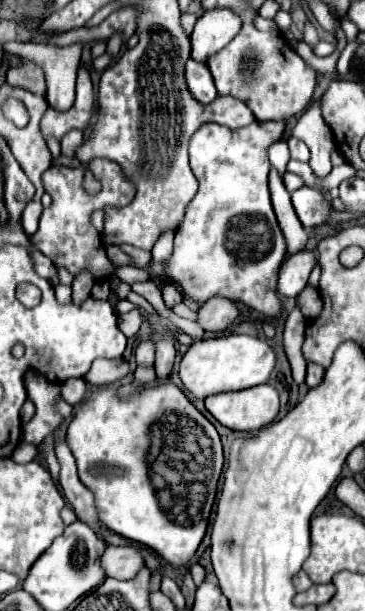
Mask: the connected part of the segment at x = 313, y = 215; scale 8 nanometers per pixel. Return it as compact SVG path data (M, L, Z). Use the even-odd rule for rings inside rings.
M303 186L291 194L295 212L305 228L313 228L325 222L327 214L331 212L331 204L317 192L315 188Z

